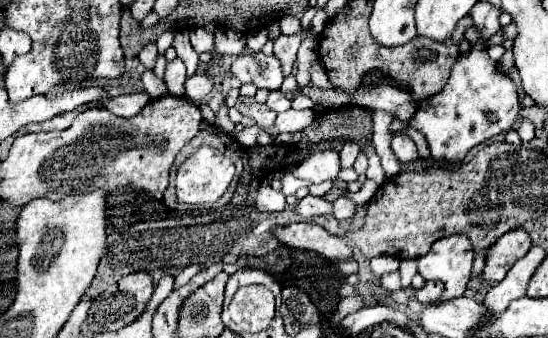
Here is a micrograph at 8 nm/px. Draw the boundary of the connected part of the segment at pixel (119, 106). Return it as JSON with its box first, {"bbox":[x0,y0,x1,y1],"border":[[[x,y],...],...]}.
{"bbox":[103,91,149,117],"border":[[[143,91],[143,93],[129,93],[129,95],[119,95],[119,97],[111,97],[111,99],[105,99],[103,101],[103,107],[109,109],[113,115],[119,115],[119,117],[135,117],[147,103],[149,103],[149,95]]]}

